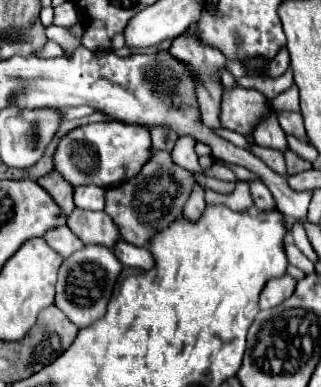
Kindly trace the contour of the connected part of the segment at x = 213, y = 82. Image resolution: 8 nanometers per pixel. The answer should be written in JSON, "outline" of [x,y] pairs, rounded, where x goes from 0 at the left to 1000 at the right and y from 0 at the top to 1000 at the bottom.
{"outline":[[[617,57],[592,62],[592,72],[579,83],[567,83],[567,93],[542,98],[536,145],[555,145],[573,165],[592,165],[592,176],[617,207],[617,264],[623,264],[629,315],[660,336],[685,336],[692,320],[685,320],[679,295],[685,295],[685,264],[692,264],[692,222],[679,217],[679,186],[692,186],[692,176],[704,165],[704,145],[679,124],[648,119],[617,98]]]}

